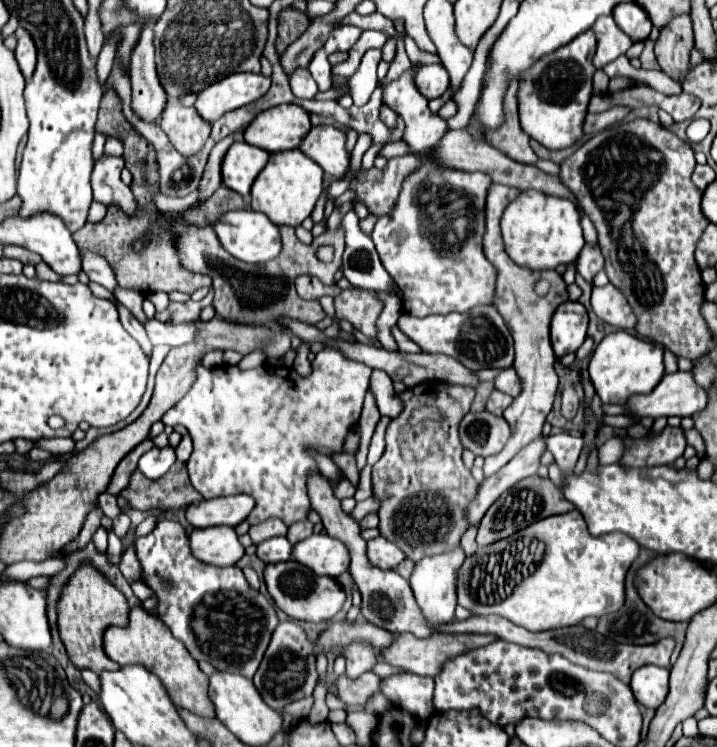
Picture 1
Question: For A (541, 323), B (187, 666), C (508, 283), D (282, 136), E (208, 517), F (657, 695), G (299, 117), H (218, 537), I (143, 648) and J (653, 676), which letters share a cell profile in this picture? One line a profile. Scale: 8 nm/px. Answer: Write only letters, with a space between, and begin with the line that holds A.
A C
B I
D G
E
F J
H

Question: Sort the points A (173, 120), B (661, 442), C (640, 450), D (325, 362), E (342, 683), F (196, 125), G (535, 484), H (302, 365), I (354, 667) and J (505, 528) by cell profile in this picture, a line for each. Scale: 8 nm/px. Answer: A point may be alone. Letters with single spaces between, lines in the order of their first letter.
A F
B C
D
E
G J
H
I

